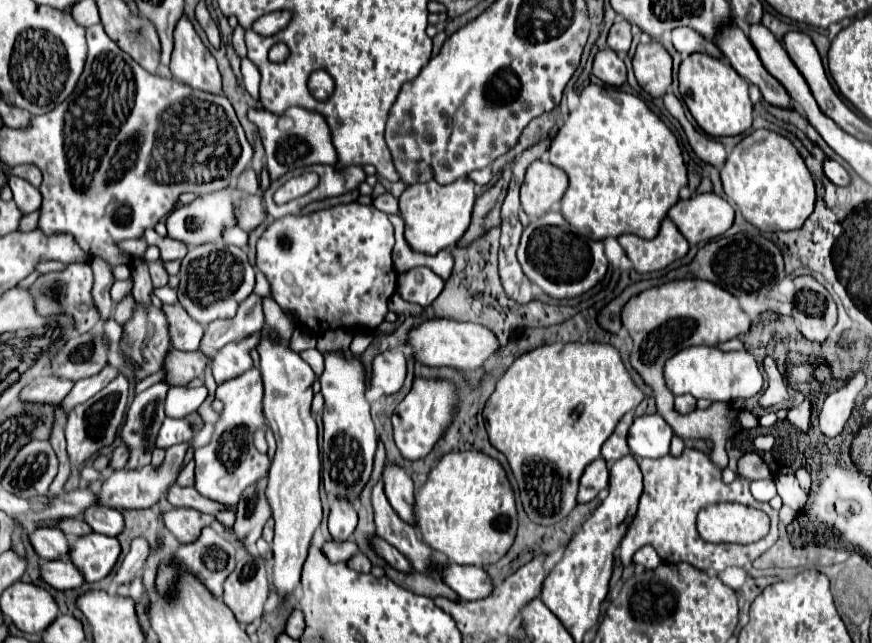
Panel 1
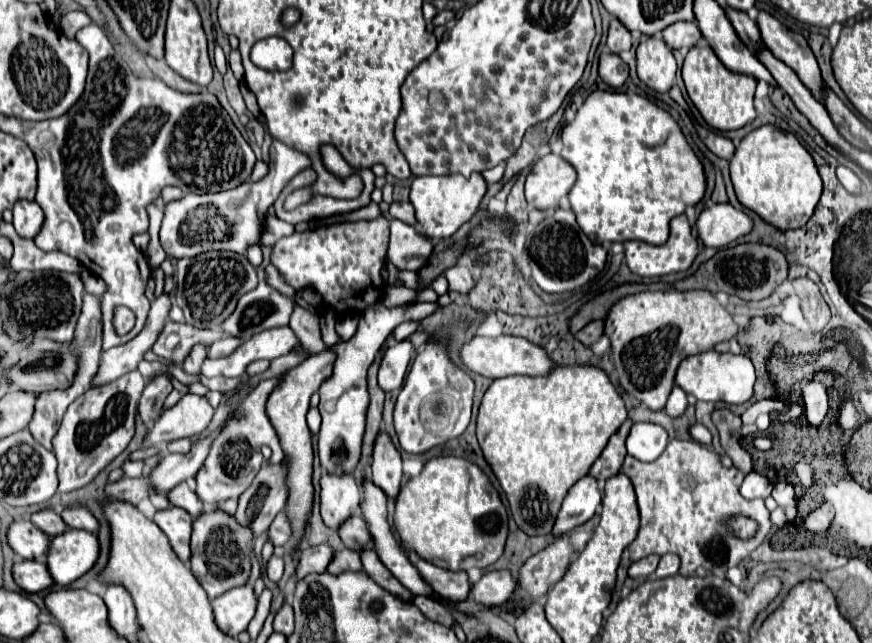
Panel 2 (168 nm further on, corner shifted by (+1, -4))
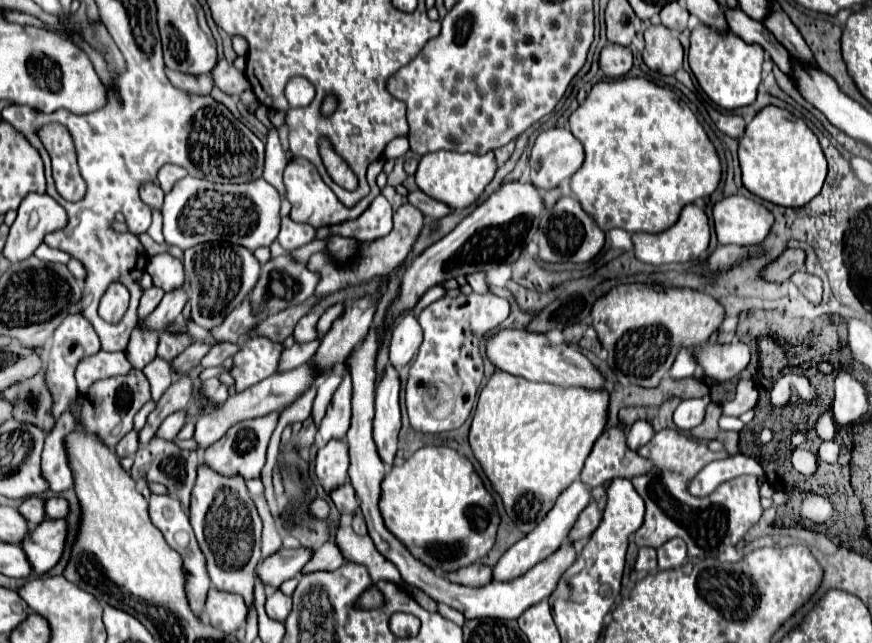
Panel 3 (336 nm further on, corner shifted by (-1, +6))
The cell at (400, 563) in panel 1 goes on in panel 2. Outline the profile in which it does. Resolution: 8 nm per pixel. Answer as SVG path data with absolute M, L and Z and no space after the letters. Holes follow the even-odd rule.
M360 514L352 516L350 520L346 520L346 524L342 524L342 528L338 532L340 532L340 538L342 538L344 546L350 548L350 550L360 552L366 544L372 546L368 524L364 522L364 518Z

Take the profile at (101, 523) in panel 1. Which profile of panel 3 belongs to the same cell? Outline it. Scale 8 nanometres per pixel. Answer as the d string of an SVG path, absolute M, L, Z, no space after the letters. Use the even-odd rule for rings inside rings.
M48 498L46 510L48 510L48 518L68 518L70 504L64 498Z

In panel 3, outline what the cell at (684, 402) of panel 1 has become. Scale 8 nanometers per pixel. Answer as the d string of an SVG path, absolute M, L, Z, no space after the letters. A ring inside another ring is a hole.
M680 350L680 354L676 356L676 362L670 370L670 376L676 378L676 380L682 380L682 378L692 376L694 370L696 370L696 362L692 362L690 350Z

